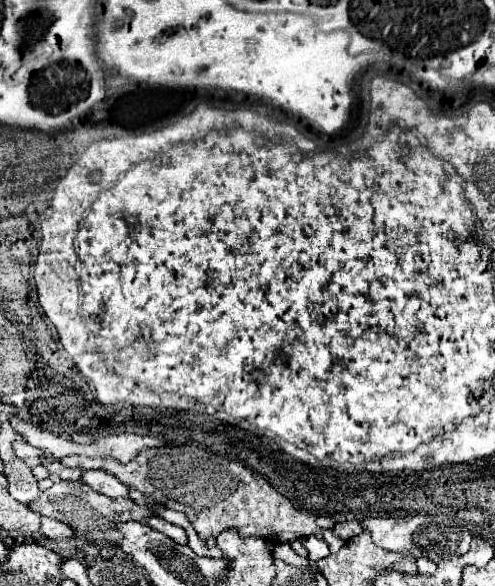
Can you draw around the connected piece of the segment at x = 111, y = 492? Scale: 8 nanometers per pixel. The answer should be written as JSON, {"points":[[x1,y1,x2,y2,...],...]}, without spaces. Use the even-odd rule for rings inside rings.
{"points":[[86,470,82,476,84,476,84,484,88,484,90,488,94,488,106,496,112,496,112,498,128,496,128,486,118,482,112,474,106,474,102,470]]}

